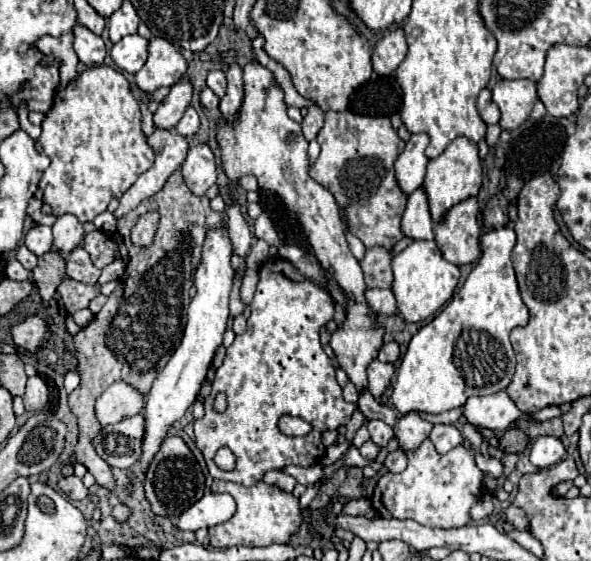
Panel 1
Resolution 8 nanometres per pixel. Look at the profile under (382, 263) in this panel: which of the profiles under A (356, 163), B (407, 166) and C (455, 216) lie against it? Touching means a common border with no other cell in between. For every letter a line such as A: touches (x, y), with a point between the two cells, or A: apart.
A: touches (378, 246)
B: apart
C: apart

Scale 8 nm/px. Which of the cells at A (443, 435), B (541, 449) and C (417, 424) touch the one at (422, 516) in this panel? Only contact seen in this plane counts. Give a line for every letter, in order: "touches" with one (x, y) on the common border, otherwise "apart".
A: touches (438, 451)
B: apart
C: touches (418, 446)

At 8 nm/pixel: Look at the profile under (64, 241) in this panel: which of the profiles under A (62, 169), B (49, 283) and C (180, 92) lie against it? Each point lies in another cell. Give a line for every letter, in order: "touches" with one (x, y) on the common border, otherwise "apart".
A: touches (72, 215)
B: touches (59, 252)
C: apart

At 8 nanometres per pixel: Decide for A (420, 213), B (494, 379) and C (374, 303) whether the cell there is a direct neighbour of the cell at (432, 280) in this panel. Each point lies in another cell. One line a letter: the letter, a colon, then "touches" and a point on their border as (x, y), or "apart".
A: touches (424, 239)
B: touches (444, 304)
C: touches (395, 300)

